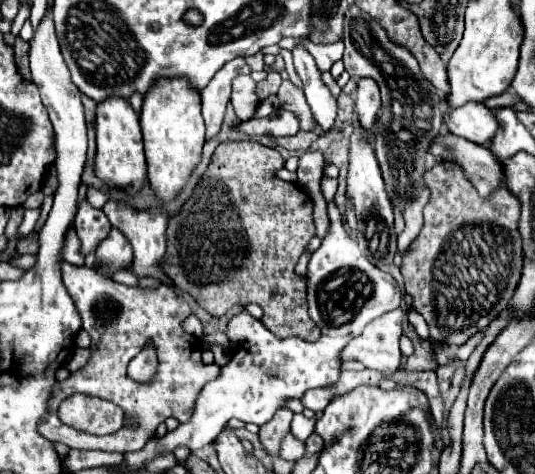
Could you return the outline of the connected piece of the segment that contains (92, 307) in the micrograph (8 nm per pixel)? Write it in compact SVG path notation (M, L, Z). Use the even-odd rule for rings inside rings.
M61 261L59 265L63 273L63 283L81 313L83 329L91 335L93 345L97 349L85 367L71 373L69 379L57 383L57 389L53 389L53 401L49 401L49 415L39 425L41 435L49 441L65 443L71 449L129 453L141 449L155 433L159 423L163 423L167 417L175 417L179 423L189 421L203 385L221 375L221 367L217 363L203 363L199 339L181 329L181 321L191 315L189 305L175 293L175 289L125 287L121 283L101 277L101 273L85 265L77 267L67 261ZM147 339L153 339L153 345L159 353L157 375L151 383L135 383L127 377L127 363L143 349ZM73 393L97 395L99 399L113 401L125 411L125 419L129 423L123 425L117 433L105 437L95 437L81 433L73 427L65 427L57 415L57 409L59 403Z

